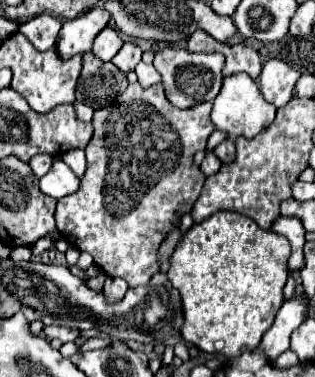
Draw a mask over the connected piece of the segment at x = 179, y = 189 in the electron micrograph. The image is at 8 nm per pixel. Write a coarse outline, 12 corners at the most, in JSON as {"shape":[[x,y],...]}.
{"shape":[[129,85],[57,231],[141,287],[203,187],[211,103]]}

